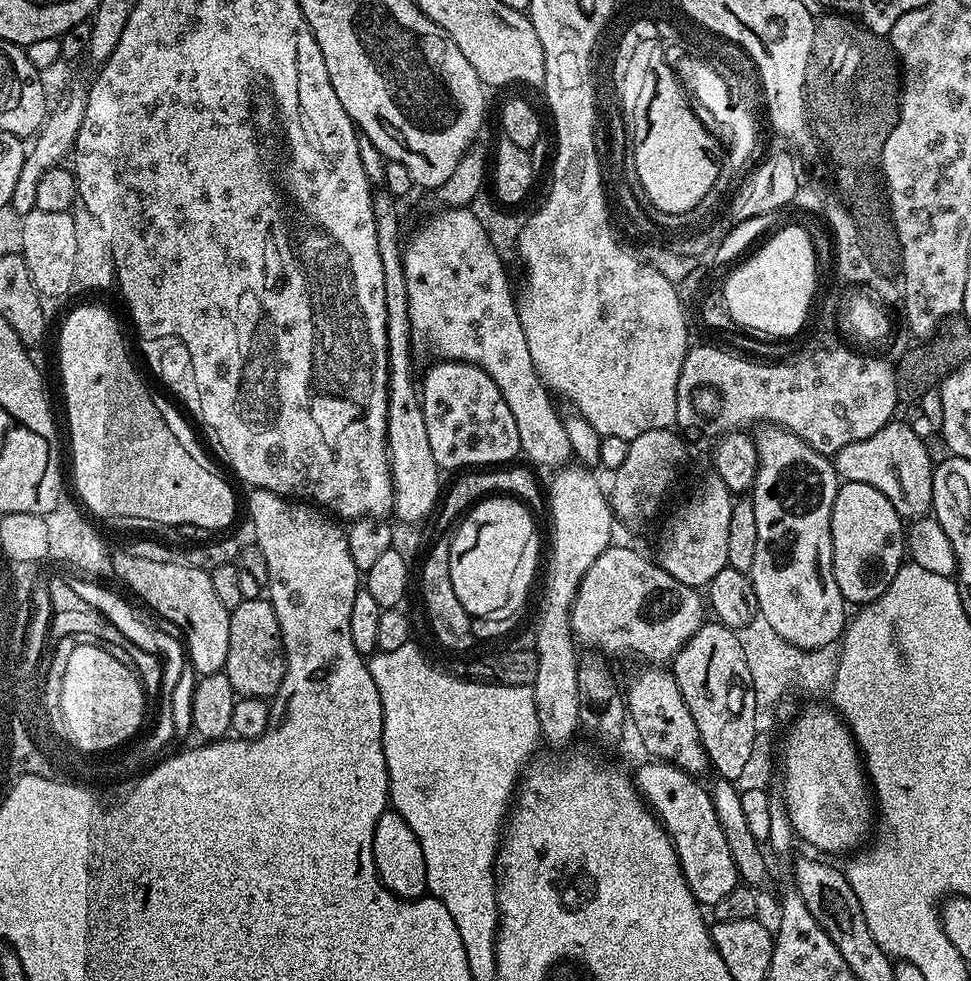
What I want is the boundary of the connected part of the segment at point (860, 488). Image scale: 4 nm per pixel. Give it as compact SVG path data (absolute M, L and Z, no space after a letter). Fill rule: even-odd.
M866 482L841 483L834 498L830 522L834 582L849 605L873 604L894 582L906 560L906 524L894 506L874 486Z

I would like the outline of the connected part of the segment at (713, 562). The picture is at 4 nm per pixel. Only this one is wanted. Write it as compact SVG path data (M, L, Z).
M715 474L708 477L692 492L692 497L684 504L684 513L676 516L668 524L668 529L660 536L660 556L658 563L678 582L697 590L707 589L708 583L718 574L718 570L729 567L727 547L734 494Z

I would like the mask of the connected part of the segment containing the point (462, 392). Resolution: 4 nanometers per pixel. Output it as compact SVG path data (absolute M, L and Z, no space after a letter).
M440 360L428 373L422 376L422 403L424 405L424 417L426 418L426 434L430 437L430 451L434 454L434 462L438 462L441 470L448 468L460 468L456 470L476 470L481 466L504 466L515 456L521 455L520 439L518 438L518 422L514 414L510 414L510 406L506 402L503 391L492 381L490 374L486 374L480 369L479 364L465 364L462 360Z

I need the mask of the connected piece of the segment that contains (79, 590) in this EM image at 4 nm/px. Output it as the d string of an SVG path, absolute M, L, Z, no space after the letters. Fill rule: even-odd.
M72 574L67 577L71 589L75 591L87 603L94 606L98 614L102 614L121 632L134 646L145 648L155 655L162 665L162 675L158 685L159 699L161 701L171 701L175 686L178 685L178 678L182 675L182 670L186 665L186 648L179 635L171 636L168 632L163 632L160 628L155 628L152 624L147 624L122 597L116 592L111 592L108 588L103 588L103 583L92 578L85 578L80 574ZM76 575L76 576L72 576Z

